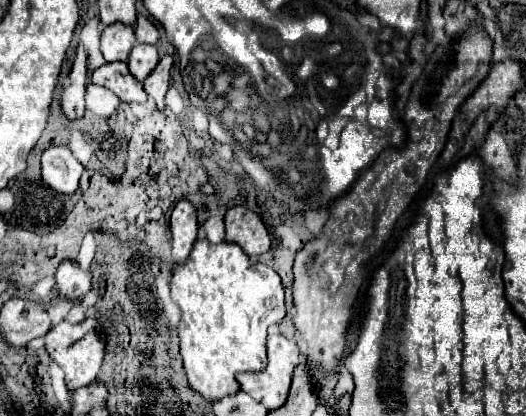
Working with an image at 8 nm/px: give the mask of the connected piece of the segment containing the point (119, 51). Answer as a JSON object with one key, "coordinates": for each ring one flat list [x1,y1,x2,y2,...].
{"coordinates":[[113,23,101,33,101,53,105,61,127,61,131,49,137,45,131,25]]}

